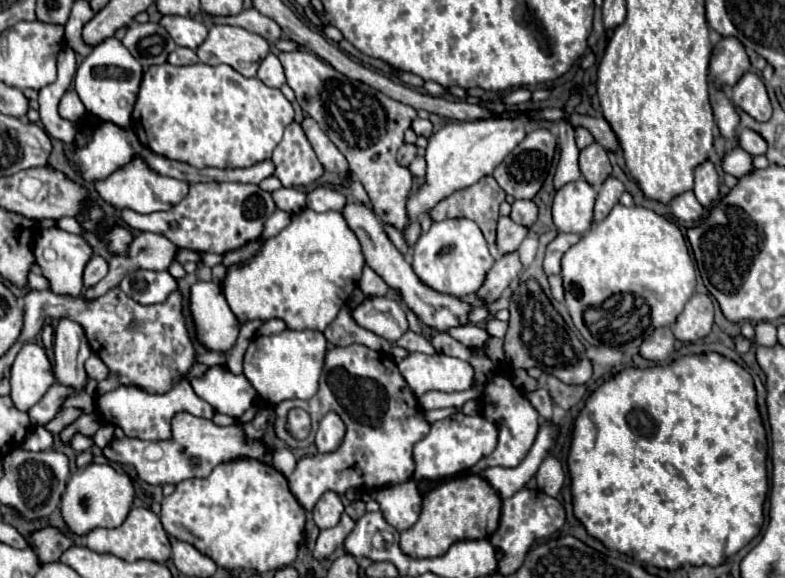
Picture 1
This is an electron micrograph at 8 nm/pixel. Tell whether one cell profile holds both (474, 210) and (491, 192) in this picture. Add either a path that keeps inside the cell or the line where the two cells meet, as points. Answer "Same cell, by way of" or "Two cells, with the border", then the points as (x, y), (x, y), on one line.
Same cell, by way of (482, 201)

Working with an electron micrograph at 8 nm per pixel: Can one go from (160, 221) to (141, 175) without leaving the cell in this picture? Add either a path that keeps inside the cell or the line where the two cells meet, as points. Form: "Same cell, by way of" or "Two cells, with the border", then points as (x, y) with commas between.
Two cells, with the border (119, 209), (128, 208), (139, 214), (152, 214), (158, 211), (170, 210), (187, 196), (190, 185)

